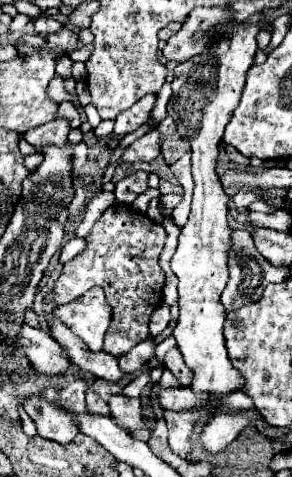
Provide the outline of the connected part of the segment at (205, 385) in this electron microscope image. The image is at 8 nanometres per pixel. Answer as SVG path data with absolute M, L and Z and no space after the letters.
M235 25L233 33L225 39L219 39L207 53L195 55L185 63L175 67L173 79L173 97L169 101L169 115L173 117L177 131L181 137L187 137L193 153L193 203L187 225L181 229L177 251L171 259L171 271L179 279L179 307L181 315L177 319L177 327L173 329L173 337L177 339L177 347L183 353L187 367L195 373L191 389L205 391L209 395L229 393L243 387L243 377L239 377L237 369L231 365L225 339L223 339L223 321L225 307L221 303L221 291L227 285L227 241L229 241L229 225L227 225L227 203L217 171L215 161L219 155L219 141L223 139L223 131L235 105L239 103L245 73L253 65L253 57L257 51L255 35L259 27L249 25L241 29Z

